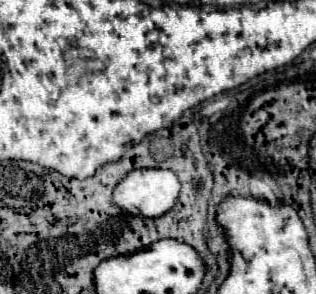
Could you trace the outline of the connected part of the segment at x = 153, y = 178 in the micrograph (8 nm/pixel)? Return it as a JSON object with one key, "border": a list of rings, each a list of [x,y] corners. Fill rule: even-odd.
{"border":[[[134,169],[114,187],[114,205],[130,215],[160,217],[172,209],[180,181],[172,171]]]}

